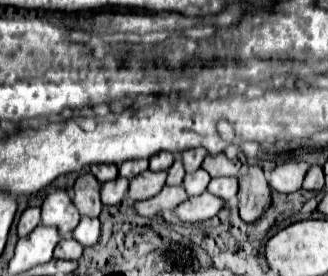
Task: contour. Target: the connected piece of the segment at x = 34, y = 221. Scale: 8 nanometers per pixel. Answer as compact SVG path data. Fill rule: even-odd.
M26 208L18 222L18 236L28 236L40 224L40 208Z

